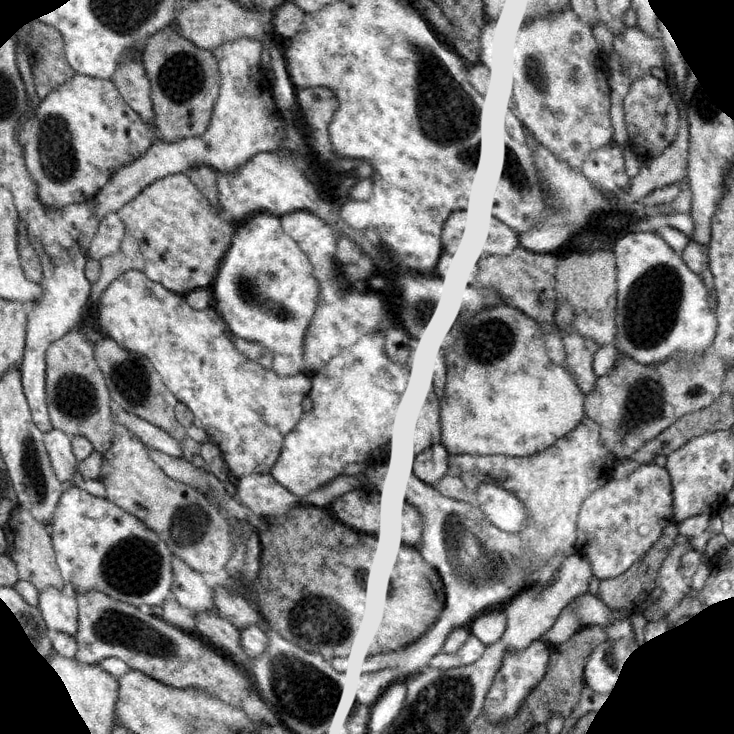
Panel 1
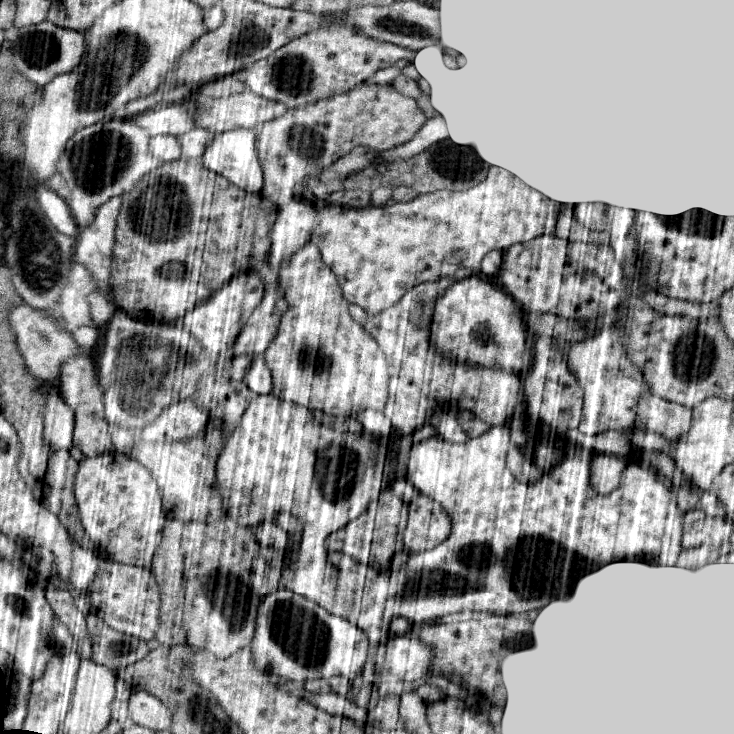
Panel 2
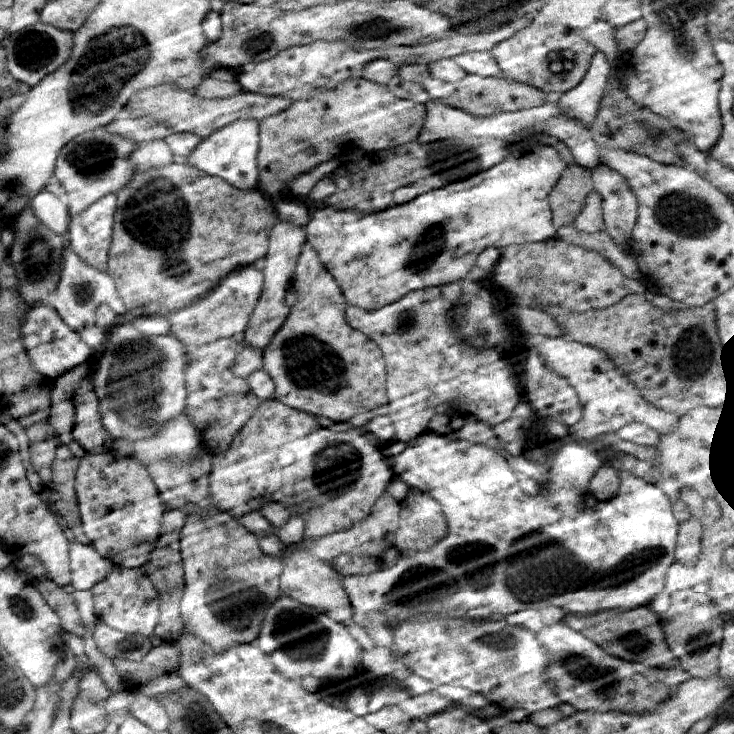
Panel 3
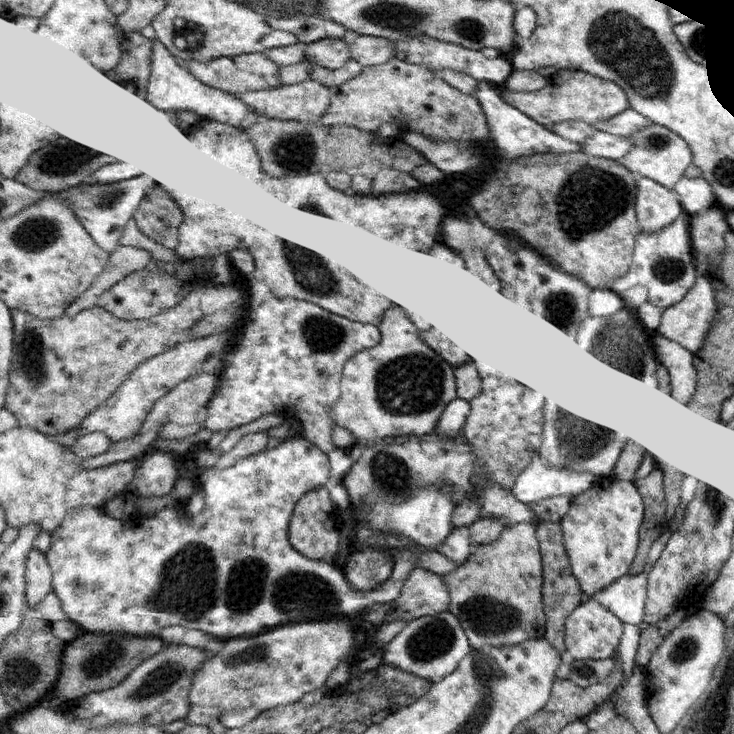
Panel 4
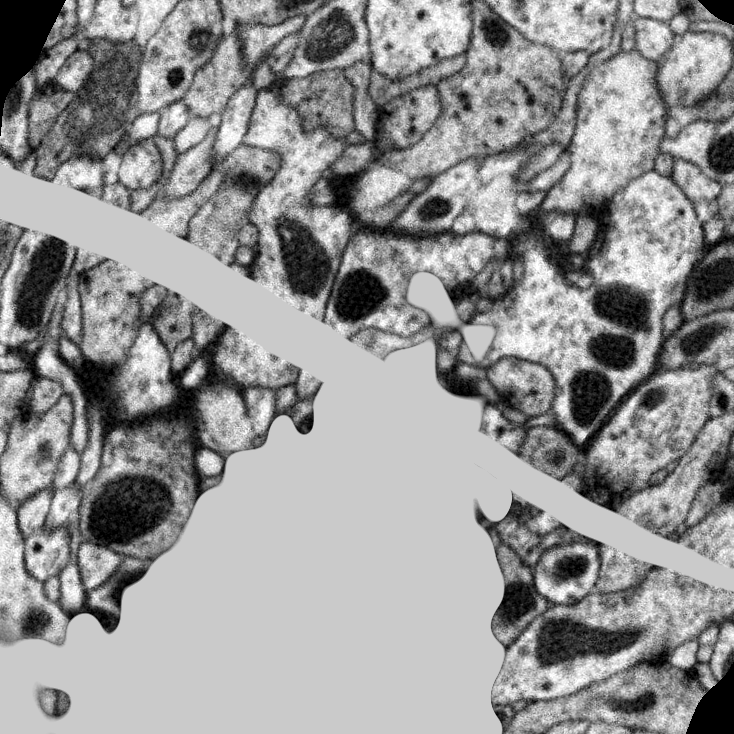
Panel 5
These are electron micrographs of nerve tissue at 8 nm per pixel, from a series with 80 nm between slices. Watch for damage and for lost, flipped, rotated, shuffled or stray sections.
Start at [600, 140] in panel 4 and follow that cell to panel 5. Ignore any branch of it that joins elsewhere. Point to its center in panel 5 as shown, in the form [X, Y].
[66, 499]

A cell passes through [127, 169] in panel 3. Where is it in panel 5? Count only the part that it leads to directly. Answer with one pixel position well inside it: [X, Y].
[48, 552]

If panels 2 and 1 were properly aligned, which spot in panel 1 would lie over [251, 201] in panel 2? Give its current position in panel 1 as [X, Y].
[270, 547]

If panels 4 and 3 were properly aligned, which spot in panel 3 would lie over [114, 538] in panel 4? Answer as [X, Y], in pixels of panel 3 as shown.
[609, 520]

